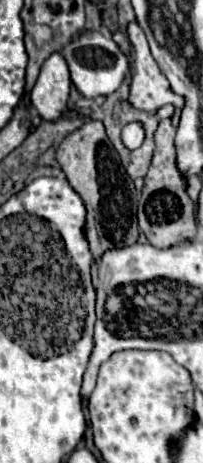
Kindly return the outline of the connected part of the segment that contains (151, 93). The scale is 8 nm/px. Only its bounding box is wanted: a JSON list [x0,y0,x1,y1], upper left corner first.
[125,22,183,112]

